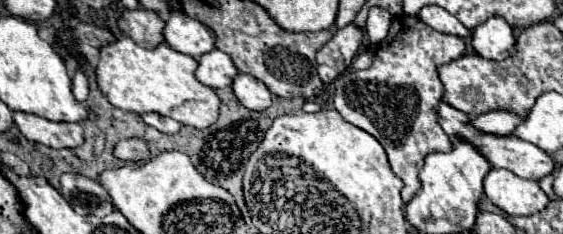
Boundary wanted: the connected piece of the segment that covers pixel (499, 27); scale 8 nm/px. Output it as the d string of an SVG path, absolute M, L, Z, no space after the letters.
M492 16L472 32L474 50L488 60L504 60L514 54L514 28L500 16Z

